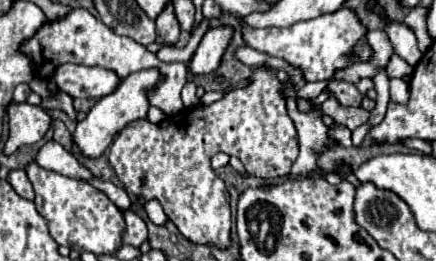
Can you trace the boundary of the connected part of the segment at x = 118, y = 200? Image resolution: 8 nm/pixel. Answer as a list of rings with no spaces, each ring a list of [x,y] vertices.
[[[88,179],[88,183],[92,185],[92,187],[96,187],[96,189],[100,189],[100,191],[104,191],[120,209],[126,209],[126,207],[130,207],[130,199],[128,199],[128,195],[126,195],[126,191],[124,189],[120,189],[120,187],[116,187],[114,183],[106,183],[106,181],[102,181],[102,179]]]

